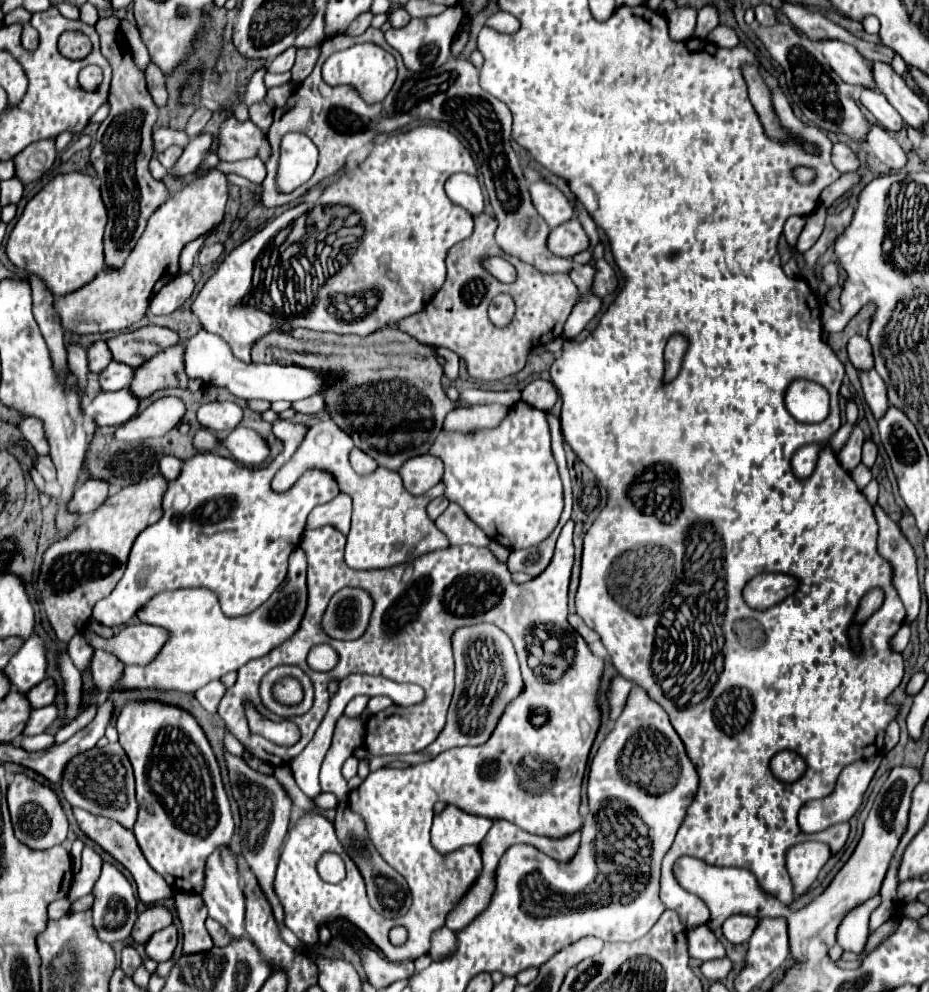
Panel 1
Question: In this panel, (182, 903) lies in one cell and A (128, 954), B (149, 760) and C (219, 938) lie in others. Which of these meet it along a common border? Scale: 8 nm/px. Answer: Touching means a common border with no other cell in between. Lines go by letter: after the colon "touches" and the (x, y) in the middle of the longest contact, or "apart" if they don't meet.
A: apart
B: touches (186, 891)
C: touches (208, 932)

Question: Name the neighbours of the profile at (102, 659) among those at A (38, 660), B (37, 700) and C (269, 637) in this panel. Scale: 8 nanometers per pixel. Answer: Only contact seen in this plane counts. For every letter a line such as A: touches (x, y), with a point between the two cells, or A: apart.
A: apart
B: apart
C: touches (121, 674)

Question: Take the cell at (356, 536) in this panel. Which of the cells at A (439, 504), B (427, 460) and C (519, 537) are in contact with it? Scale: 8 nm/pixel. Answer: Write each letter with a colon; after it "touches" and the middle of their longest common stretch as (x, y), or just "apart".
A: touches (428, 504)
B: touches (409, 491)
C: touches (444, 487)

